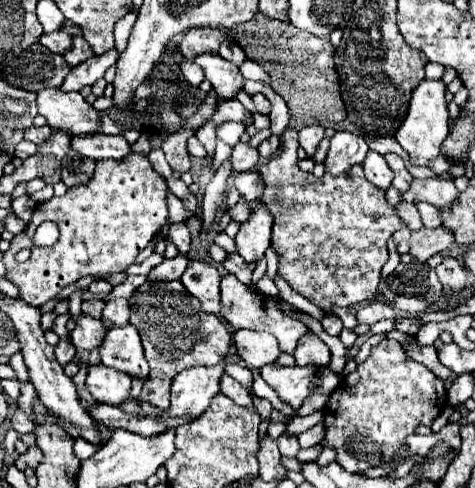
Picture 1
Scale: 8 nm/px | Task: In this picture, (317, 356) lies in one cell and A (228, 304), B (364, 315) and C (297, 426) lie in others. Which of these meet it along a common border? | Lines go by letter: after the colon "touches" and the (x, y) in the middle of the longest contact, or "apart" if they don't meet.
A: touches (300, 339)
B: apart
C: apart

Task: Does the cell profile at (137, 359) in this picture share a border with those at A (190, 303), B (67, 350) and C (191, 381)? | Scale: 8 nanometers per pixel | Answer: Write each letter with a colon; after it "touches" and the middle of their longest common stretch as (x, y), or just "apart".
A: touches (142, 349)
B: apart
C: apart

